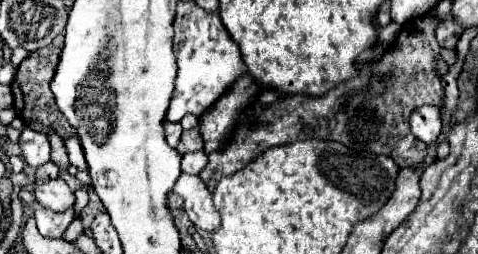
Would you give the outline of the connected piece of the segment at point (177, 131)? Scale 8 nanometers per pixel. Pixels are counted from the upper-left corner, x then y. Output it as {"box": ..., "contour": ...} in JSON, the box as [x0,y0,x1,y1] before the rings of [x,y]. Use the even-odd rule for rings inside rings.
{"box":[163,120,181,146],"contour":[[[165,120],[163,122],[163,130],[165,130],[165,138],[167,138],[167,144],[169,146],[177,146],[177,142],[179,142],[179,136],[181,136],[181,124],[179,122],[169,122],[169,120]]]}

